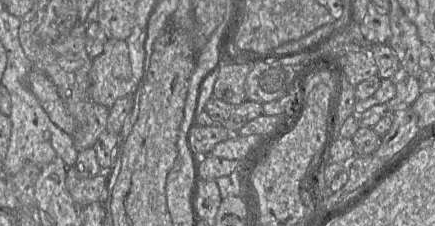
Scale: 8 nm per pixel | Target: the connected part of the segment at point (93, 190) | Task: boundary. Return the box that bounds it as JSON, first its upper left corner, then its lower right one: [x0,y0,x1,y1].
[66,167,105,207]

